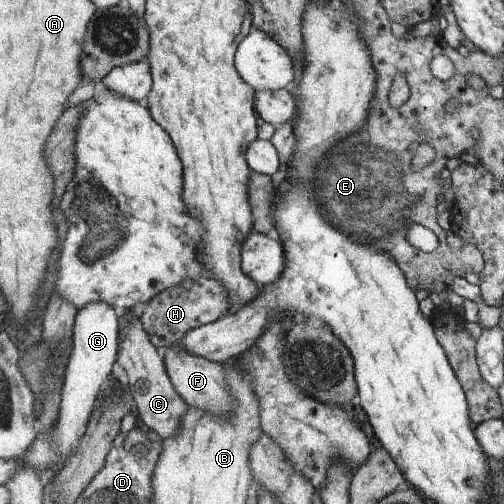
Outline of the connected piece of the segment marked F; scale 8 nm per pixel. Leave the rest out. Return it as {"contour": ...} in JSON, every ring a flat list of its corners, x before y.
{"contour":[[180,345,163,351,166,369,176,391,191,406,217,413,220,417,232,411,232,396,227,386,227,377,224,364,214,363,206,358,190,353]]}

